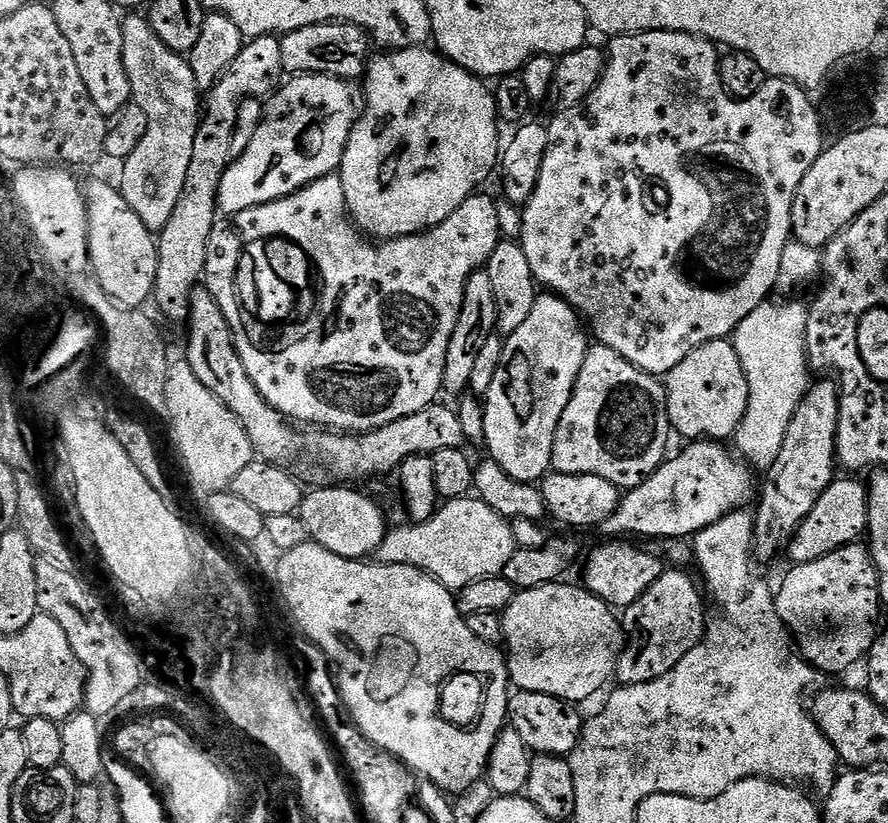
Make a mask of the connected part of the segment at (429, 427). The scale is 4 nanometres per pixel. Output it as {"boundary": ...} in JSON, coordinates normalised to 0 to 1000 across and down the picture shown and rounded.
{"boundary":[[[223,348],[214,357],[211,399],[209,436],[223,457],[223,464],[227,464],[227,469],[232,469],[251,493],[267,505],[292,558],[337,576],[348,589],[374,591],[380,586],[414,583],[418,578],[445,575],[450,564],[463,554],[485,555],[493,547],[524,543],[518,502],[512,495],[503,496],[499,488],[480,493],[471,498],[471,503],[462,503],[448,513],[422,520],[420,525],[393,527],[382,522],[339,522],[324,507],[309,498],[309,493],[304,493],[300,484],[291,479],[291,469],[282,464],[282,454],[277,454],[277,445],[273,445],[273,435],[266,424],[259,391],[255,391],[250,372],[245,372],[241,357],[236,357],[232,349]]]}

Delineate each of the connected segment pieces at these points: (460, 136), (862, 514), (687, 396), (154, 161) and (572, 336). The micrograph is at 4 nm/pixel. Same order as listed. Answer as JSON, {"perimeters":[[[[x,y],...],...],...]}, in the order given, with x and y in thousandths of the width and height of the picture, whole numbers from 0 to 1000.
{"perimeters":[[[[486,56],[448,58],[431,66],[420,67],[412,79],[405,145],[390,173],[381,205],[393,264],[407,283],[428,294],[471,287],[507,265],[539,230],[536,227],[554,204],[556,209],[565,186],[565,147],[559,140],[559,119],[542,94],[526,87]]],[[[952,580],[948,583],[938,582],[936,591],[927,598],[917,618],[890,655],[887,670],[890,668],[894,685],[910,684],[928,677],[948,663],[965,660],[974,650],[977,637],[976,589],[970,582]]],[[[823,412],[805,413],[798,418],[786,420],[759,450],[750,458],[750,475],[752,479],[752,513],[758,521],[761,520],[774,533],[779,537],[801,535],[803,537],[815,537],[828,531],[833,520],[836,508],[842,497],[842,465],[840,454],[836,450],[836,440],[829,429],[828,417]]],[[[144,17],[139,21],[137,70],[146,95],[149,122],[164,134],[167,152],[164,168],[155,173],[155,182],[151,182],[151,187],[139,196],[140,210],[133,217],[133,227],[146,255],[160,265],[168,282],[179,284],[187,270],[191,270],[191,260],[196,260],[196,250],[200,250],[200,241],[205,241],[205,226],[209,226],[209,207],[214,207],[214,192],[218,192],[218,168],[223,163],[227,140],[227,112],[221,104],[218,85],[214,85],[211,72],[204,64],[191,61],[191,56],[187,56],[187,51],[173,41],[166,18]]],[[[625,357],[605,358],[601,377],[597,377],[597,386],[592,386],[592,391],[588,391],[588,396],[583,396],[583,401],[579,401],[579,406],[568,413],[568,429],[563,443],[543,490],[547,508],[545,539],[547,546],[550,544],[548,553],[574,581],[582,582],[586,587],[602,589],[617,577],[622,567],[624,527],[642,488],[649,461],[655,450],[655,440],[660,440],[663,422],[664,408],[655,392],[653,380]]]]}

